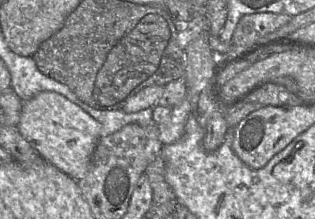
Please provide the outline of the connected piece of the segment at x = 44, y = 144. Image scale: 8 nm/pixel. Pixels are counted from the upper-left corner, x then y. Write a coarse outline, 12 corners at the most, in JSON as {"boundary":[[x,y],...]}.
{"boundary":[[63,95],[23,102],[17,128],[78,181],[102,124]]}

